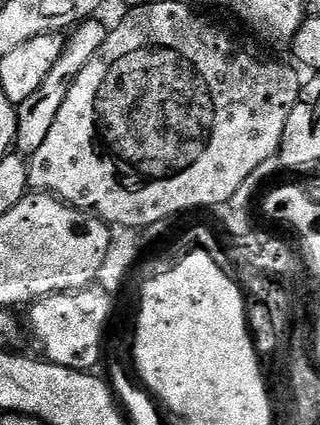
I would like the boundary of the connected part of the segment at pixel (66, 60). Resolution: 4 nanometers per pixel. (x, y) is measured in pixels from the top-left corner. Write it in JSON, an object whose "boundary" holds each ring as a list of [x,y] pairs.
{"boundary":[[[86,19],[68,34],[65,50],[61,52],[61,57],[55,63],[55,67],[51,67],[47,79],[43,79],[43,83],[39,83],[39,88],[33,94],[27,95],[27,99],[23,99],[21,105],[16,106],[16,152],[22,155],[31,155],[35,151],[39,151],[43,139],[47,139],[47,131],[51,131],[52,125],[55,124],[55,115],[59,115],[59,107],[63,107],[63,99],[67,99],[67,91],[71,91],[79,71],[83,71],[83,67],[87,67],[87,63],[91,63],[91,59],[97,54],[99,47],[103,47],[103,43],[109,38],[107,25],[97,20]]]}

